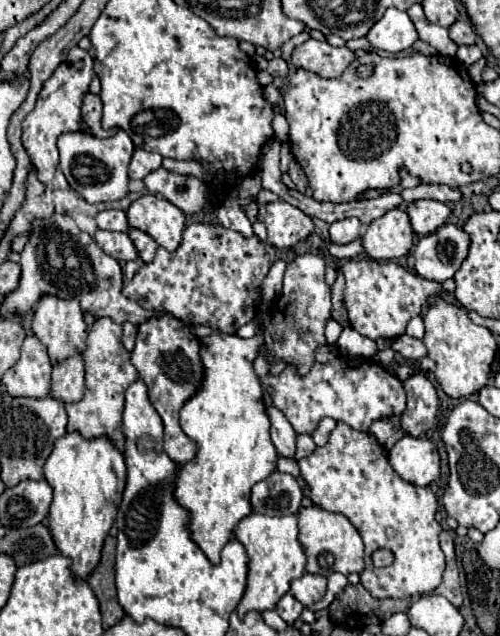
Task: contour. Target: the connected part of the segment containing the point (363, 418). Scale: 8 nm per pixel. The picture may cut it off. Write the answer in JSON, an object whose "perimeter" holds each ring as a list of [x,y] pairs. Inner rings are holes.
{"perimeter":[[[337,357],[331,363],[315,363],[307,377],[297,377],[291,367],[285,367],[277,375],[263,377],[261,383],[273,405],[287,417],[293,429],[307,435],[315,433],[315,427],[323,417],[343,421],[357,431],[369,431],[373,421],[403,413],[405,409],[403,383],[371,361],[355,361],[347,367],[347,359]]]}

